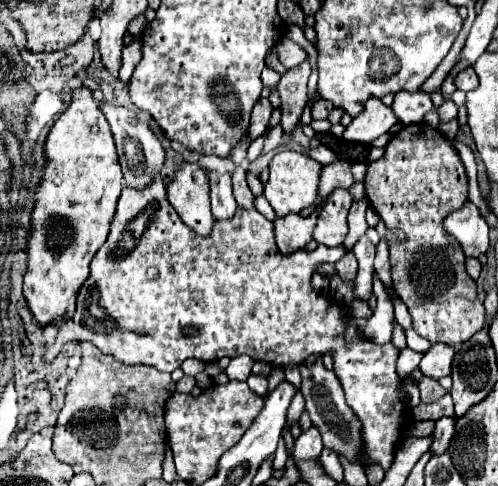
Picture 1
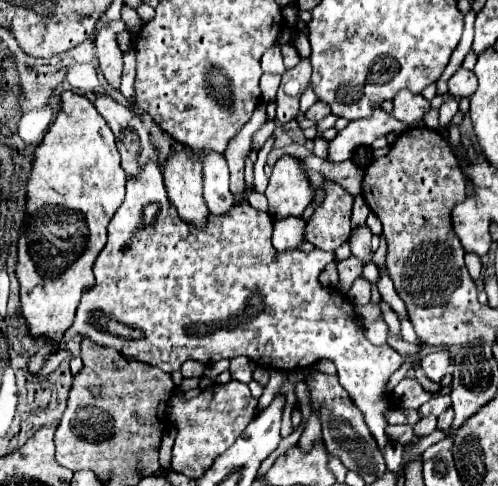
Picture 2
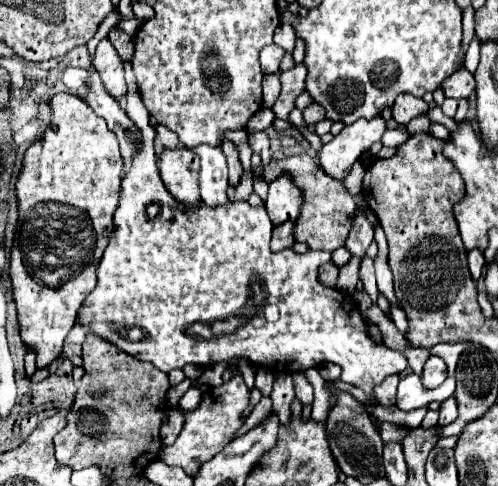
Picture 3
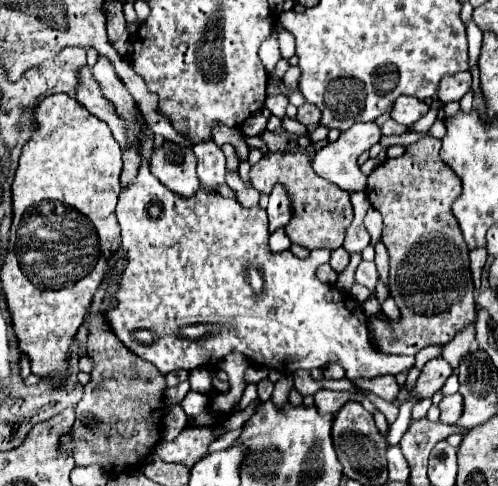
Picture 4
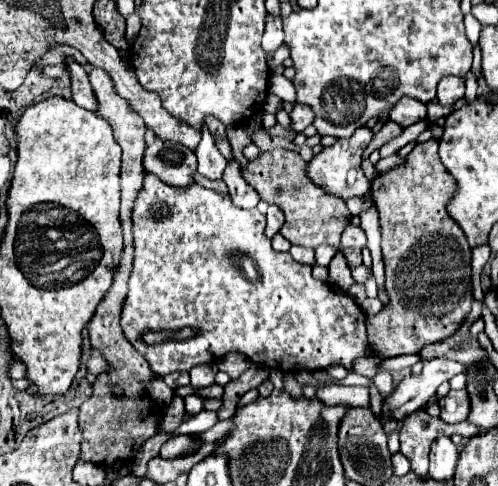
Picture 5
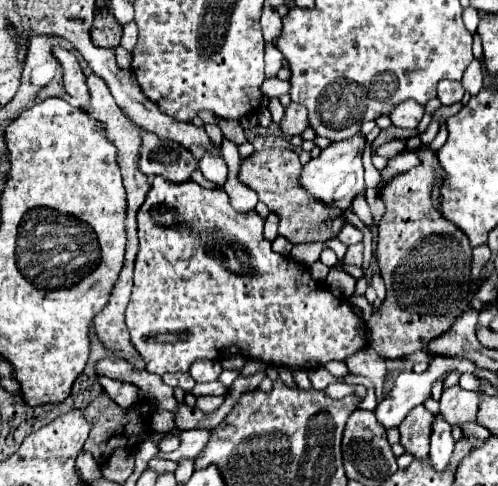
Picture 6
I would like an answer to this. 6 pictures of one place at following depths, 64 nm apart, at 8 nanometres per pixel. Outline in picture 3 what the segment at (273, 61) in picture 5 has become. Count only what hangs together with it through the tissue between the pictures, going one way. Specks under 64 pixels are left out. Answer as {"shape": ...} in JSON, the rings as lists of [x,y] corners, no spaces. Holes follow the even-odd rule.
{"shape":[[[280,24],[280,26],[276,28],[274,42],[276,42],[284,52],[294,52],[294,46],[296,46],[296,34],[294,34],[292,26],[290,26],[290,24]]]}

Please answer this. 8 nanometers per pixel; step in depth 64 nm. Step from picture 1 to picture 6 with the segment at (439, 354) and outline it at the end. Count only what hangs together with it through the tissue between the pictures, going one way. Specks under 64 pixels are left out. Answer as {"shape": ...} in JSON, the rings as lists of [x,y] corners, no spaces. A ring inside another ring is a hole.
{"shape":[[[434,358],[430,362],[430,370],[424,374],[414,374],[414,372],[402,372],[394,388],[384,396],[384,400],[376,406],[374,414],[386,430],[398,428],[398,424],[404,420],[404,416],[424,404],[424,400],[430,396],[430,388],[436,378],[440,378],[448,370],[458,370],[458,372],[474,372],[476,364],[472,360],[450,360],[450,358]]]}

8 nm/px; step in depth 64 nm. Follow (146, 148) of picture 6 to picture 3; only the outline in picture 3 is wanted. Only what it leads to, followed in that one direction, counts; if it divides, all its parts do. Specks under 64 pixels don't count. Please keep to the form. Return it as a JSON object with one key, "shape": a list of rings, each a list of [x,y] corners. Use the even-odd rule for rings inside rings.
{"shape":[[[164,148],[158,158],[158,172],[168,192],[172,192],[176,200],[182,200],[182,204],[192,208],[200,204],[198,168],[200,160],[196,160],[196,154],[188,148]]]}

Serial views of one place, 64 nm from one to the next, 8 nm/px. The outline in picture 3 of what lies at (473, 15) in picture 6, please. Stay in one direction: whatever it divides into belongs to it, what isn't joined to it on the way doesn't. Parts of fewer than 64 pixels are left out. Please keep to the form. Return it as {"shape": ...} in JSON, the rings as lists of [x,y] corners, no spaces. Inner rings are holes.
{"shape":[[[474,36],[470,42],[470,48],[466,52],[466,62],[464,62],[464,66],[470,72],[474,72],[478,68],[478,54],[480,54],[480,40],[478,40],[478,36]]]}

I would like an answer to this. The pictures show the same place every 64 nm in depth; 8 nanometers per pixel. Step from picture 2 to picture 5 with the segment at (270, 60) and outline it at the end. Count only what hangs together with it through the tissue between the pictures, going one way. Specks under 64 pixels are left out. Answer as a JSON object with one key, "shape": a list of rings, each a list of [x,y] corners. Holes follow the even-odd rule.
{"shape":[[[268,14],[268,16],[266,16],[266,26],[268,26],[268,30],[264,30],[262,44],[264,44],[264,52],[266,52],[266,56],[270,56],[270,54],[276,52],[276,50],[282,46],[282,42],[284,42],[282,18],[280,18],[280,16],[272,16],[272,14]]]}

